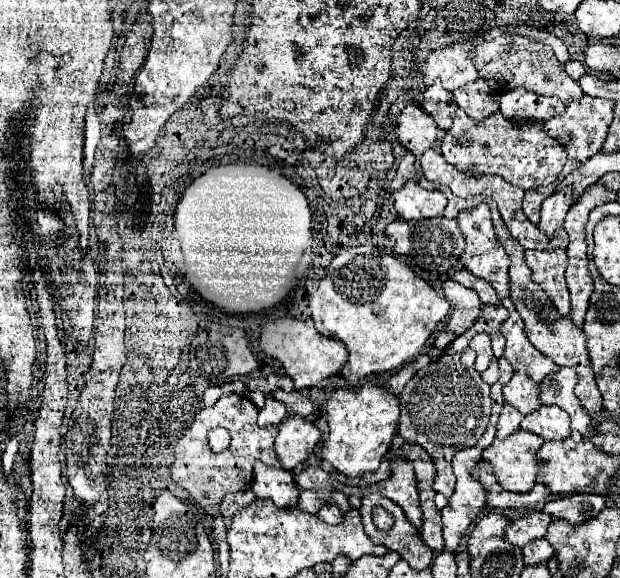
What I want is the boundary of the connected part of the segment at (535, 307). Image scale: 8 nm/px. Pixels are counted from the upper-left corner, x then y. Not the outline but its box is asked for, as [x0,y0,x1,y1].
[491,202,603,412]

